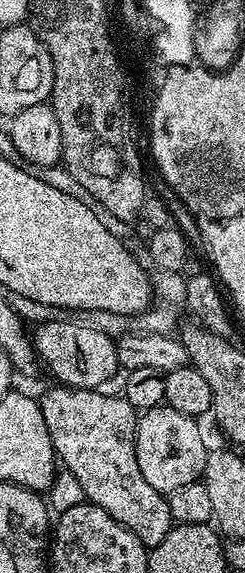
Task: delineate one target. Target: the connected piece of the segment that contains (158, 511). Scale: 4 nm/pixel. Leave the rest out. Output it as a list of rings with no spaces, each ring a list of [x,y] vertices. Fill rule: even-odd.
[[[58,383],[55,389],[47,391],[40,397],[44,423],[48,427],[48,435],[54,444],[54,451],[59,462],[66,464],[68,472],[74,476],[76,484],[82,488],[82,493],[89,504],[100,507],[116,523],[120,523],[136,539],[140,539],[147,547],[159,545],[172,528],[169,500],[156,491],[156,487],[148,484],[148,479],[140,475],[140,463],[136,463],[136,443],[134,432],[138,429],[136,411],[126,402],[125,396],[109,397],[106,391],[95,391],[81,387],[65,389]]]

